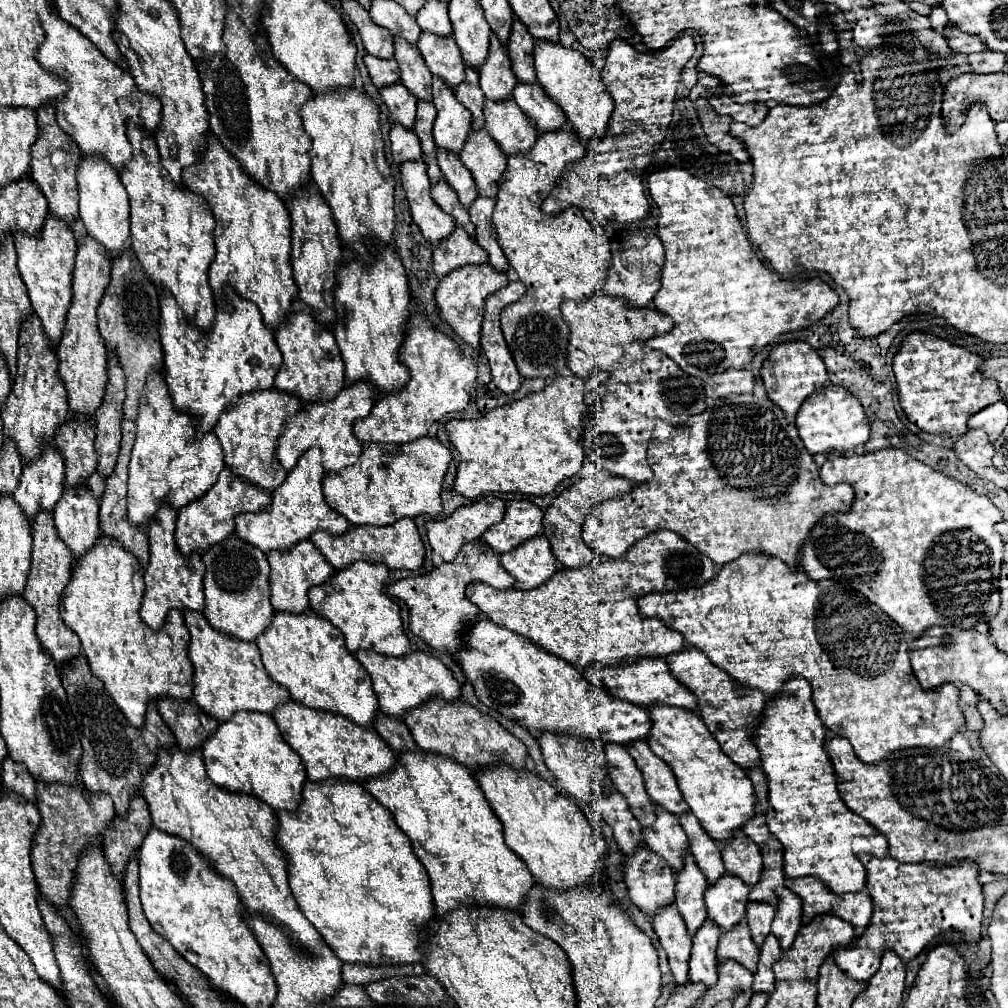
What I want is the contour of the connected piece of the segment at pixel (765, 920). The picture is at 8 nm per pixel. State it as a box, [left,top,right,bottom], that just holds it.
[748,902,774,946]

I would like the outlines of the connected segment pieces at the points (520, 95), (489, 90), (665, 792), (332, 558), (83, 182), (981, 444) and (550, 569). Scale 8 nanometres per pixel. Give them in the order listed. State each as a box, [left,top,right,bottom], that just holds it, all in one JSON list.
[[514,84,566,134],[480,34,518,102],[628,744,690,818],[314,520,424,570],[78,160,130,260],[952,428,1000,480],[500,536,556,590]]

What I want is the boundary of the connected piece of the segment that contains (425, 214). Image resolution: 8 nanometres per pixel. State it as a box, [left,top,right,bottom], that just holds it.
[400,162,454,246]

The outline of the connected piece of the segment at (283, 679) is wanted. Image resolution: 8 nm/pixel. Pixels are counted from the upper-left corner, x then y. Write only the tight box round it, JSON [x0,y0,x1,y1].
[256,612,378,728]

